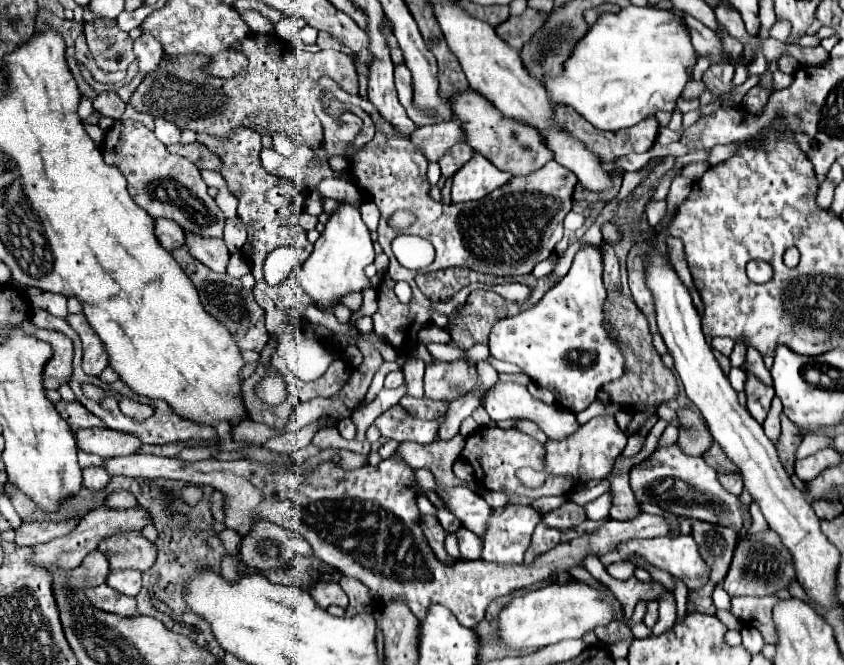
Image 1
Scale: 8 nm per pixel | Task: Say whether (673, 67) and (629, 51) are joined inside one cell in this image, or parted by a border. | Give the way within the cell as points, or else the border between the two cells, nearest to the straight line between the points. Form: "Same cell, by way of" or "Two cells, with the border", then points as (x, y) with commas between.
Same cell, by way of (649, 66)

